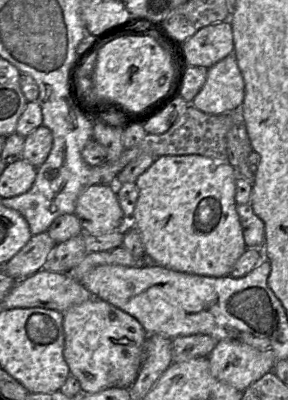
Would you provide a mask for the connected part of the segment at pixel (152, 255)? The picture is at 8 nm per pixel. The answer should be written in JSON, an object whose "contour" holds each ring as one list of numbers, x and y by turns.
{"contour":[[201,155,155,159,135,181,138,199,128,224,139,233,149,263,208,277,230,275,247,246,235,200,236,169]]}

